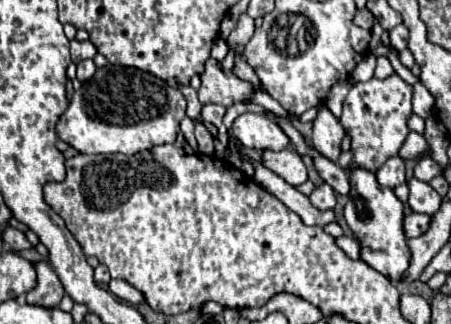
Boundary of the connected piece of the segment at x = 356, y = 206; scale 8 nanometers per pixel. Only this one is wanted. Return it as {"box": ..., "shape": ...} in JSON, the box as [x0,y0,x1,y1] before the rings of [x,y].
{"box":[344,167,410,281],"shape":[[[350,167],[350,193],[348,203],[344,207],[344,217],[348,227],[356,233],[358,241],[362,243],[362,259],[382,275],[392,281],[398,281],[410,261],[410,251],[406,245],[404,229],[402,229],[402,201],[394,195],[390,187],[382,187],[376,179],[376,173],[366,171],[364,167]]]}

